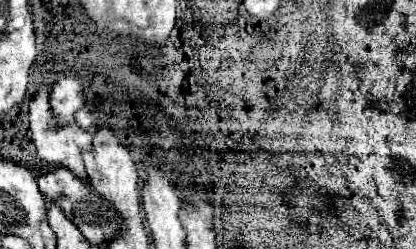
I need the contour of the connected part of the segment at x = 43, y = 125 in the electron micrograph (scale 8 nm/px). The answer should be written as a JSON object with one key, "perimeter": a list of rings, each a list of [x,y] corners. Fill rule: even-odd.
{"perimeter":[[[52,79],[44,81],[36,93],[36,97],[30,101],[30,131],[32,131],[32,141],[36,145],[38,157],[52,165],[52,167],[66,167],[72,169],[82,181],[86,181],[86,171],[84,171],[84,161],[82,161],[82,153],[90,149],[90,141],[92,135],[84,129],[80,129],[80,125],[76,121],[70,123],[60,123],[54,125],[54,115],[50,109],[50,91],[52,91]]]}

